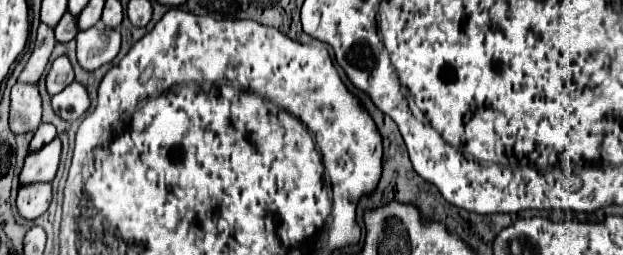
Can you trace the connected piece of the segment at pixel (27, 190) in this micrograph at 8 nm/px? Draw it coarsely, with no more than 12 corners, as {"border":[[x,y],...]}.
{"border":[[50,183],[24,185],[16,209],[34,221],[52,201]]}

